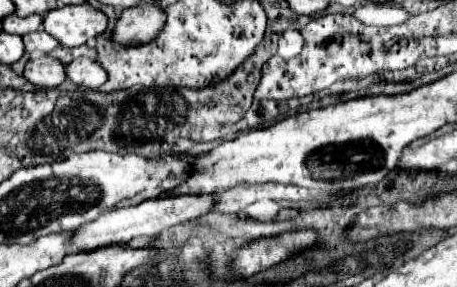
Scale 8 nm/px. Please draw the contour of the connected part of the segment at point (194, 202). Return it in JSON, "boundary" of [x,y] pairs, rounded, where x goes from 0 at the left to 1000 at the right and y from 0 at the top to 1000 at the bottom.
{"boundary":[[[385,679],[385,686],[324,693],[324,700],[315,700],[298,721],[232,735],[210,770],[171,791],[166,812],[158,819],[158,847],[162,847],[166,875],[201,875],[201,868],[232,861],[232,854],[280,847],[293,826],[341,826],[359,798],[372,798],[381,784],[407,777],[407,770],[433,763],[433,756],[446,756],[460,735],[464,714],[468,714],[468,693],[464,686],[442,686],[442,679]]]}

